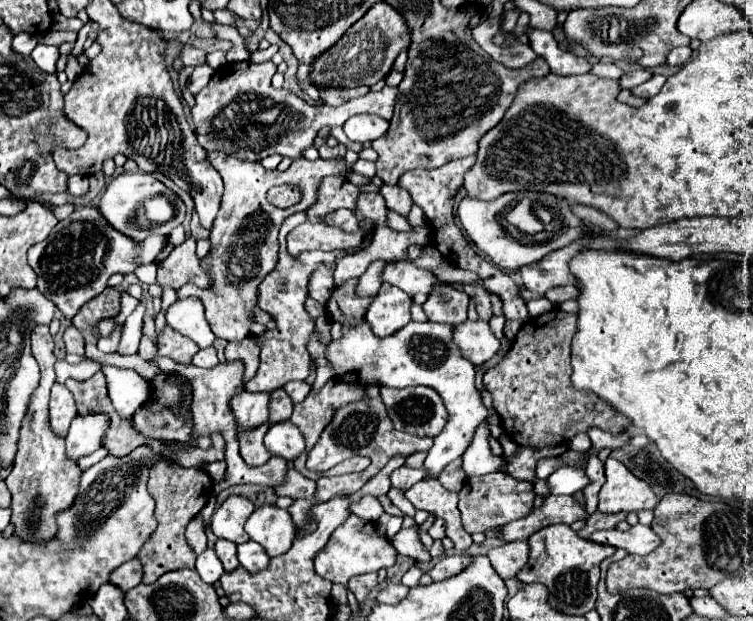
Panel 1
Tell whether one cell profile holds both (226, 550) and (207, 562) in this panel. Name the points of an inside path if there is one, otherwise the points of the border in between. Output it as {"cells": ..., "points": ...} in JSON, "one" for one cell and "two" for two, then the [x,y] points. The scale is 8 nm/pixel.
{"cells":"two","points":[[214,548],[214,551],[216,552],[218,559],[222,562],[225,572]]}

